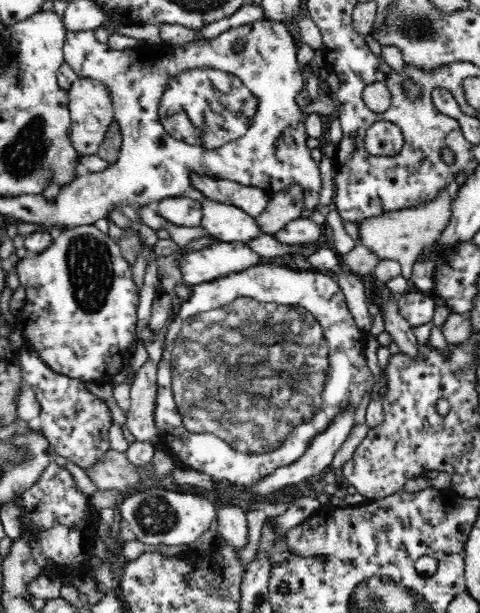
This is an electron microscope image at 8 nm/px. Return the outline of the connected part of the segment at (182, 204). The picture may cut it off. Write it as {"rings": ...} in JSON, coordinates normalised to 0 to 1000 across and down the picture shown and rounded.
{"rings":[[[390,321],[342,323],[319,333],[331,352],[373,369],[419,369],[421,336]]]}

